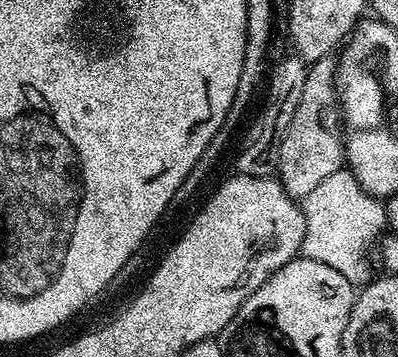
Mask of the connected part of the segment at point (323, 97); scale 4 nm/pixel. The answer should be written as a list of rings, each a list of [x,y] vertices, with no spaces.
[[[325,56],[307,67],[300,106],[296,106],[296,114],[292,114],[280,142],[280,162],[276,176],[289,196],[301,198],[312,194],[312,190],[316,190],[316,186],[320,186],[328,174],[336,174],[343,168],[344,136],[340,131],[340,92],[336,87],[336,64],[330,56]]]

